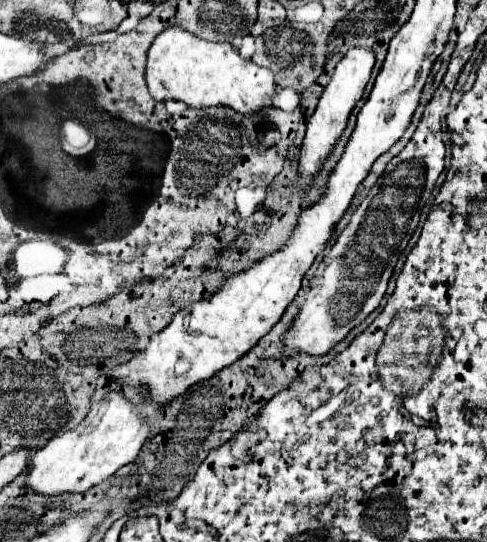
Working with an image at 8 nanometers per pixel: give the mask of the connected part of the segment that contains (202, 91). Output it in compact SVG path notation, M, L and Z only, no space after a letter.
M181 28L163 30L149 48L147 62L149 92L157 102L177 100L189 108L229 106L243 116L251 116L261 108L269 108L275 94L273 74L267 68L239 56L227 42L207 42Z

